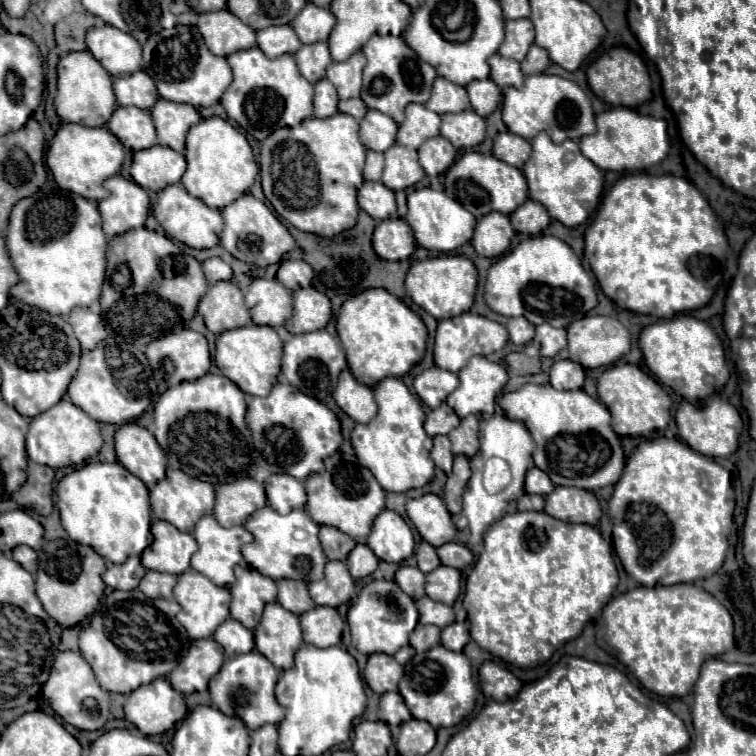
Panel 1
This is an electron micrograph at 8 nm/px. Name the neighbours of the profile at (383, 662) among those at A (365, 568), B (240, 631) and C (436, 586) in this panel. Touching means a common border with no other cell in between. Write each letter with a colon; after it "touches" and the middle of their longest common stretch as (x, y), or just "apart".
A: apart
B: apart
C: apart

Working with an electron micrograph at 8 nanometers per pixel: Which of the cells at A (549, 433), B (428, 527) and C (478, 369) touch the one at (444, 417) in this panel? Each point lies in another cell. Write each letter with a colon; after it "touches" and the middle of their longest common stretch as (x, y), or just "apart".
A: apart
B: apart
C: touches (453, 409)

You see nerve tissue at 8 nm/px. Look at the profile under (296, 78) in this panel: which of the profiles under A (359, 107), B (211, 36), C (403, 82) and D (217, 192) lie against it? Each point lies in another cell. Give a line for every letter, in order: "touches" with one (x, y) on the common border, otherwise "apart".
A: apart
B: touches (241, 49)
C: apart
D: touches (232, 122)

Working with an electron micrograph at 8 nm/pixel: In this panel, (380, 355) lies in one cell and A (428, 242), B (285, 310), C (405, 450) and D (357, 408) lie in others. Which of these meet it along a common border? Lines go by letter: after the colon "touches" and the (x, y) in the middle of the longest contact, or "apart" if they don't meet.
A: apart
B: apart
C: touches (386, 377)
D: touches (357, 379)

